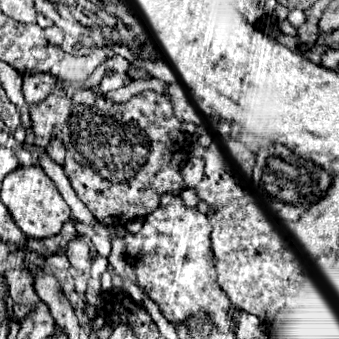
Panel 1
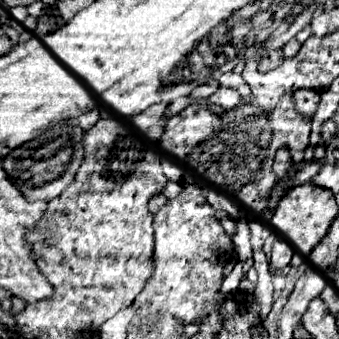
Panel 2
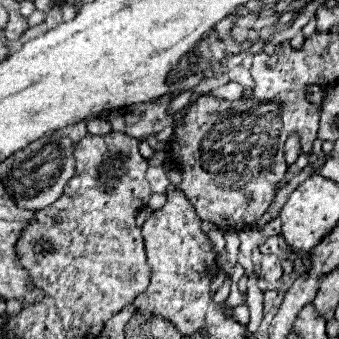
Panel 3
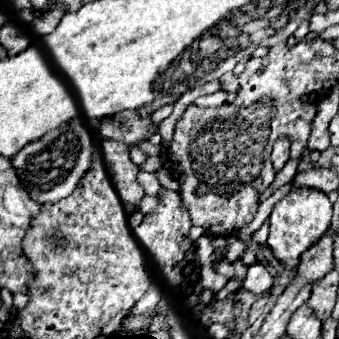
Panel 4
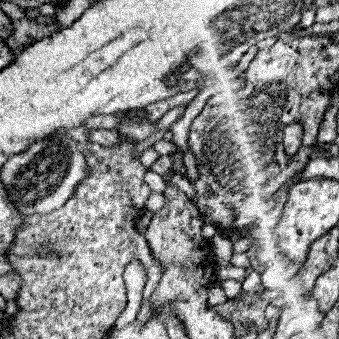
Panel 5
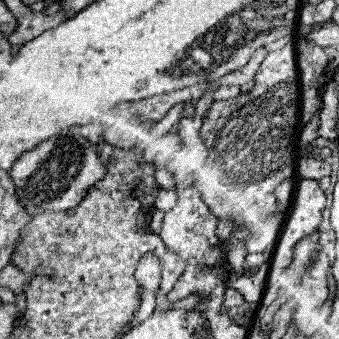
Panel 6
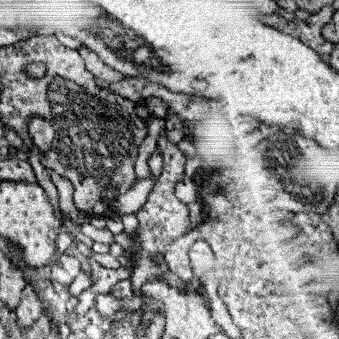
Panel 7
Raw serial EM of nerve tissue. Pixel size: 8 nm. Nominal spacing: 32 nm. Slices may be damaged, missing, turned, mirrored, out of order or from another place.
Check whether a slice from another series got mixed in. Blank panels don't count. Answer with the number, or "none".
none

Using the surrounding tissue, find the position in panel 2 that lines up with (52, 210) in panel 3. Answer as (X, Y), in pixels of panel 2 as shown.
(60, 202)

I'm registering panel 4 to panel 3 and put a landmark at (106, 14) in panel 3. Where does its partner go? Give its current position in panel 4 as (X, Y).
(88, 25)

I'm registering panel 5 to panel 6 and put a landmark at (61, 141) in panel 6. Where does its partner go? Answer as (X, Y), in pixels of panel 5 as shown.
(49, 142)

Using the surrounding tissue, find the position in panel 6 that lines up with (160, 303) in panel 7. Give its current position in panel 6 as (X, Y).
(194, 312)

